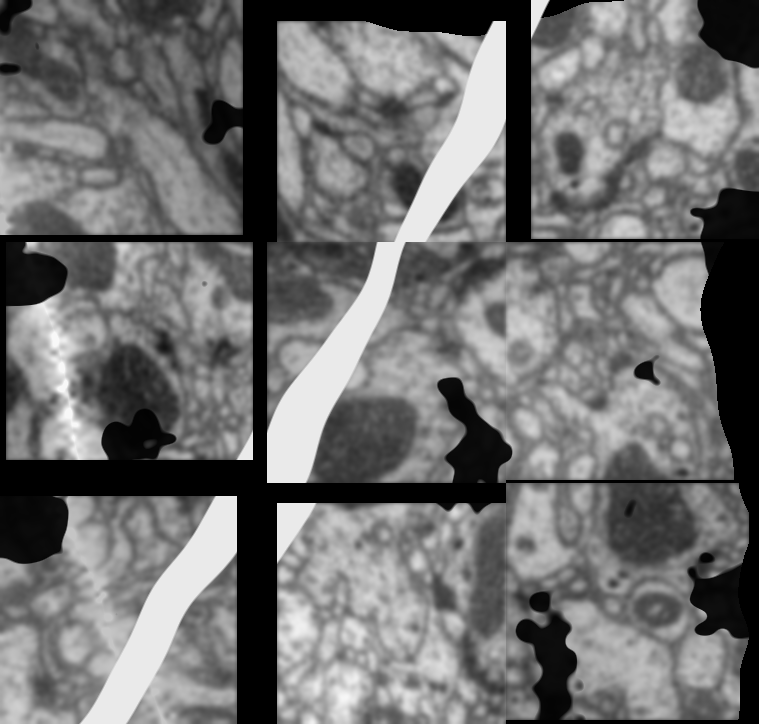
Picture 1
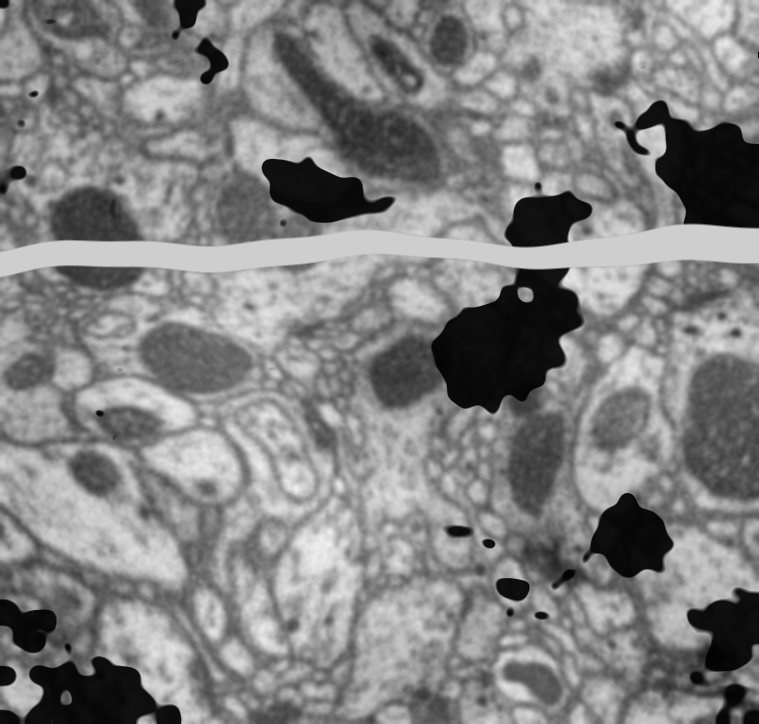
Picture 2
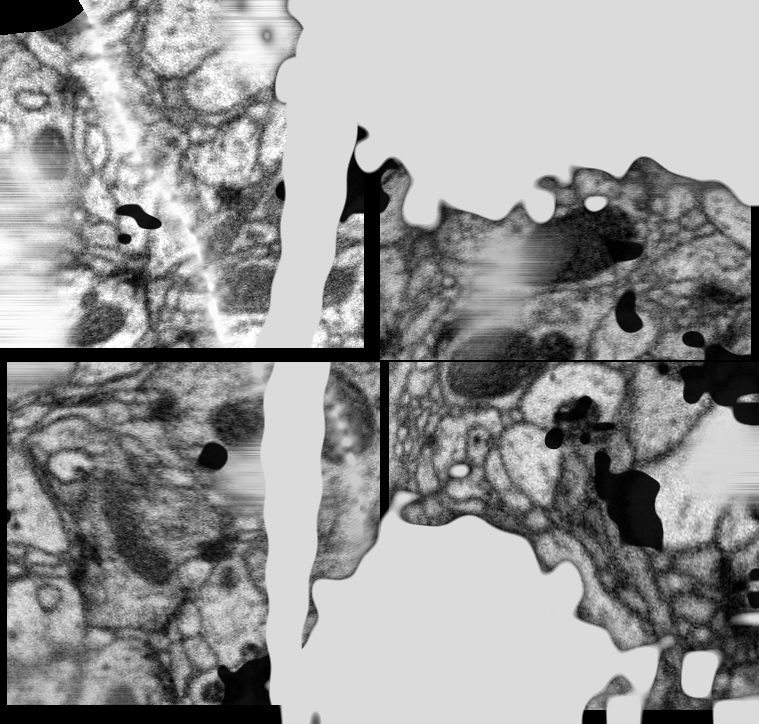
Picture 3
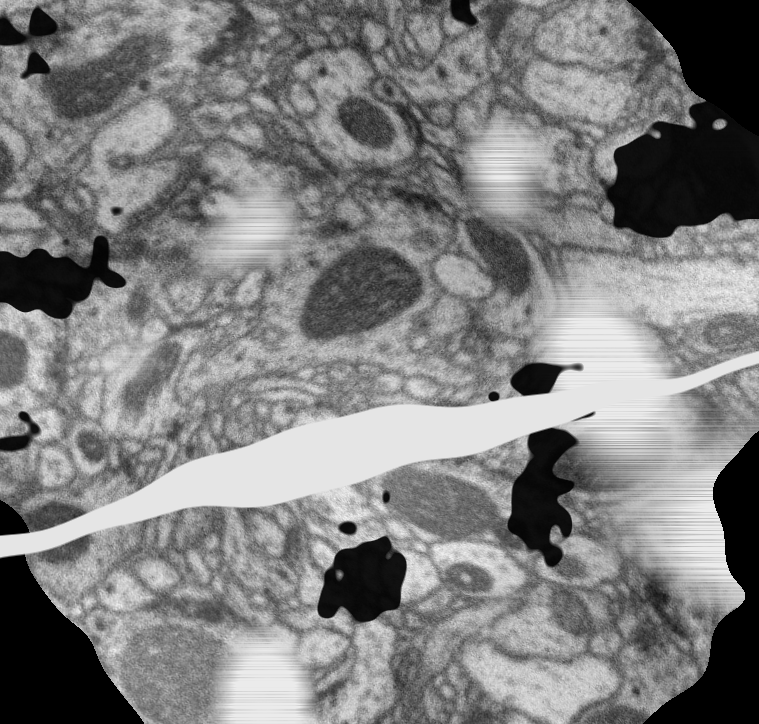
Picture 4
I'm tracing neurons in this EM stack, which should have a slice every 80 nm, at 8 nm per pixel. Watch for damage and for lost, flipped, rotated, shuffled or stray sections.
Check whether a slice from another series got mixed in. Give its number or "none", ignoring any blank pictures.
none

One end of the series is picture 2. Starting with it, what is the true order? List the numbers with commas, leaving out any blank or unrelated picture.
2, 1, 3, 4

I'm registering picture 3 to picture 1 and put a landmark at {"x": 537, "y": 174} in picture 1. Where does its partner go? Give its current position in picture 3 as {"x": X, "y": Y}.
{"x": 87, "y": 177}

